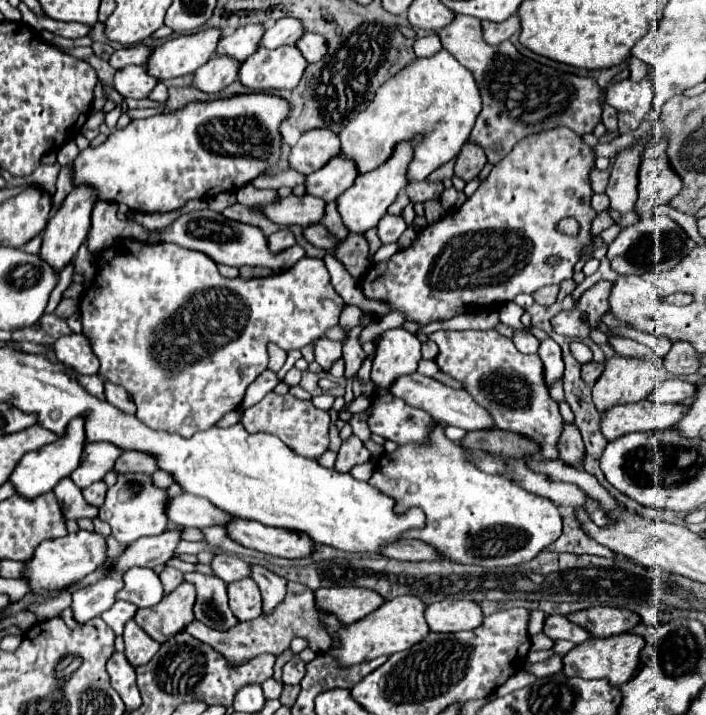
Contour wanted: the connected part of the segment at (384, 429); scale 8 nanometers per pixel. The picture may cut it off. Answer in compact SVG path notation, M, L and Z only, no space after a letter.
M386 395L372 405L370 429L376 435L382 435L398 445L420 443L428 437L428 427L434 423L430 415L422 409L406 405L394 395Z

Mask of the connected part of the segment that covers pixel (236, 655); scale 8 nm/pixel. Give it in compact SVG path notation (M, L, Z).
M288 581L286 585L286 597L280 605L274 607L272 613L262 613L260 617L256 617L254 621L238 621L232 629L228 631L216 631L208 625L204 625L202 621L192 621L186 631L190 635L194 635L198 641L208 643L210 647L214 647L218 653L222 653L232 665L244 663L246 659L252 659L254 655L260 653L272 653L272 655L280 655L282 651L286 651L290 647L290 641L294 637L306 637L310 643L310 649L314 649L316 653L326 653L332 645L332 637L328 635L322 619L320 619L320 611L314 607L314 593L312 589L308 589L302 583L294 583Z

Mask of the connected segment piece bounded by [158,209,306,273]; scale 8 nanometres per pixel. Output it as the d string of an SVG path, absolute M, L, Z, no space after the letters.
M210 209L180 215L168 229L158 231L158 241L178 243L186 249L202 251L210 259L214 259L216 263L224 263L224 265L232 265L232 267L260 265L260 267L272 269L274 273L280 273L280 271L286 271L290 267L294 267L306 255L306 251L300 245L292 245L292 247L288 247L280 253L272 253L270 245L268 245L268 239L262 233L260 227L232 221L232 219L224 217L222 213L216 213L216 211L210 211Z

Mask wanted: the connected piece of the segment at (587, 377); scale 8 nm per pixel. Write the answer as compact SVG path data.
M586 363L586 365L582 365L582 379L584 379L584 383L588 385L588 387L592 387L596 381L598 381L598 377L602 375L602 371L604 371L604 365L602 363Z

